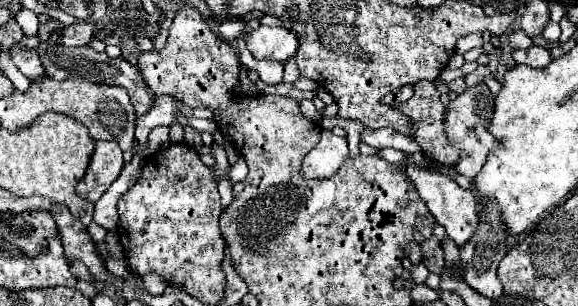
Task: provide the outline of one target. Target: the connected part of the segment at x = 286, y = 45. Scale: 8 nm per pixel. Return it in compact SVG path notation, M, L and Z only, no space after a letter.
M260 25L246 33L246 47L250 47L256 59L276 59L284 63L288 57L296 55L298 39L284 27Z

